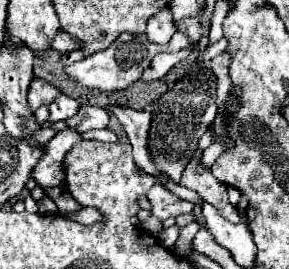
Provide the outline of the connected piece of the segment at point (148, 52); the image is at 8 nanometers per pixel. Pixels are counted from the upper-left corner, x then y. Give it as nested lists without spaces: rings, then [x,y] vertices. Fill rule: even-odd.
[[[178,30],[174,34],[174,38],[168,44],[164,44],[164,46],[148,42],[148,38],[144,34],[124,32],[124,34],[120,34],[114,40],[114,44],[110,44],[110,48],[106,48],[102,52],[94,52],[94,54],[86,56],[84,60],[66,66],[66,72],[78,84],[88,86],[88,88],[94,88],[94,90],[106,90],[106,92],[122,90],[122,88],[128,88],[132,82],[136,82],[142,76],[142,72],[148,68],[150,60],[156,54],[160,54],[160,52],[178,52],[178,50],[182,50],[186,46],[188,46],[188,38],[186,38],[186,34],[182,30]]]

